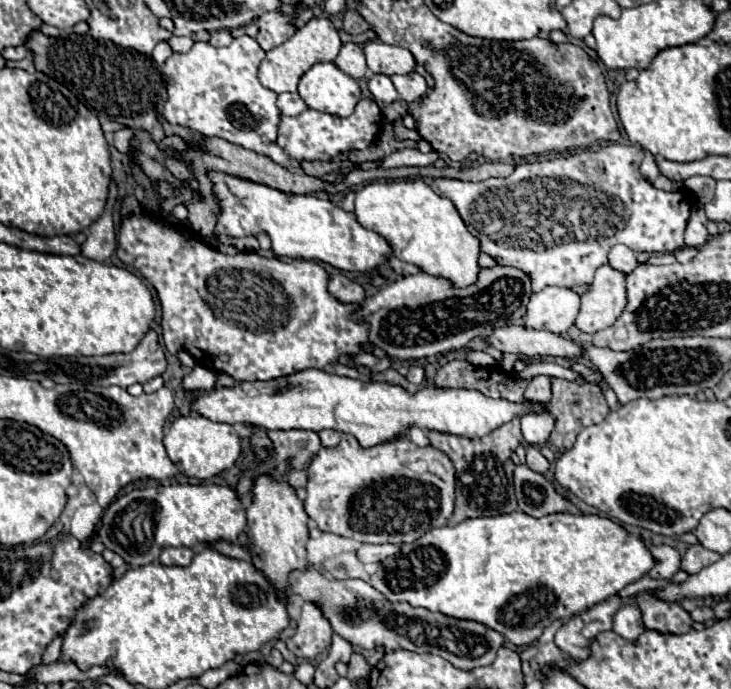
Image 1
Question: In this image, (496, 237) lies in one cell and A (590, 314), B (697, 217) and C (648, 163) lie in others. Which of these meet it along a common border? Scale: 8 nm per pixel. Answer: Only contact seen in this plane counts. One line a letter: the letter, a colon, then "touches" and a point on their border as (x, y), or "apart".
A: touches (596, 270)
B: touches (686, 222)
C: touches (640, 171)

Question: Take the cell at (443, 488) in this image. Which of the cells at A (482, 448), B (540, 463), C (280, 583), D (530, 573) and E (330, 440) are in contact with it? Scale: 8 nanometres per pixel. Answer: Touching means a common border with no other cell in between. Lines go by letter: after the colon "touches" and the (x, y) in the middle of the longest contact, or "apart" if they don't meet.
A: touches (455, 476)
B: apart
C: touches (305, 511)
D: touches (424, 533)
E: touches (333, 446)

